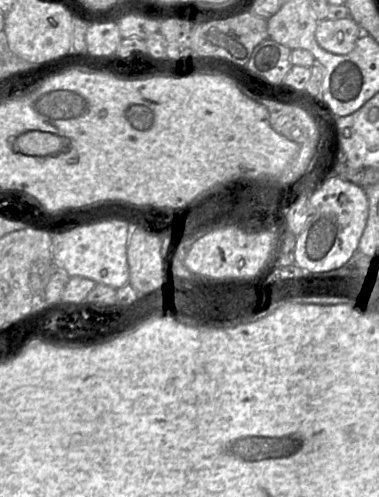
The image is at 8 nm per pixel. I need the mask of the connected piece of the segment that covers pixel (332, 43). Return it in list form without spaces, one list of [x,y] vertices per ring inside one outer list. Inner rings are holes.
[[[351,17],[324,19],[317,24],[315,38],[320,47],[327,52],[346,55],[354,49],[361,32],[361,28]]]

